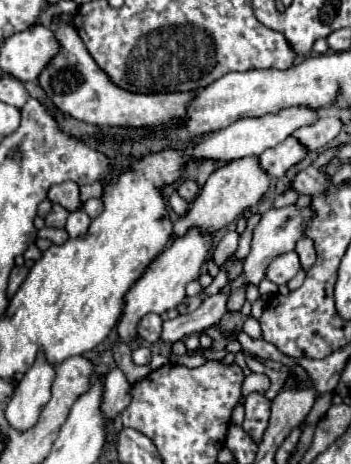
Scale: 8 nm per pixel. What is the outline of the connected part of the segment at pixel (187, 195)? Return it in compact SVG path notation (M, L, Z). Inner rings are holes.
M184 181L184 183L180 183L178 193L180 193L186 201L192 201L192 199L198 195L198 185L196 185L196 181Z

